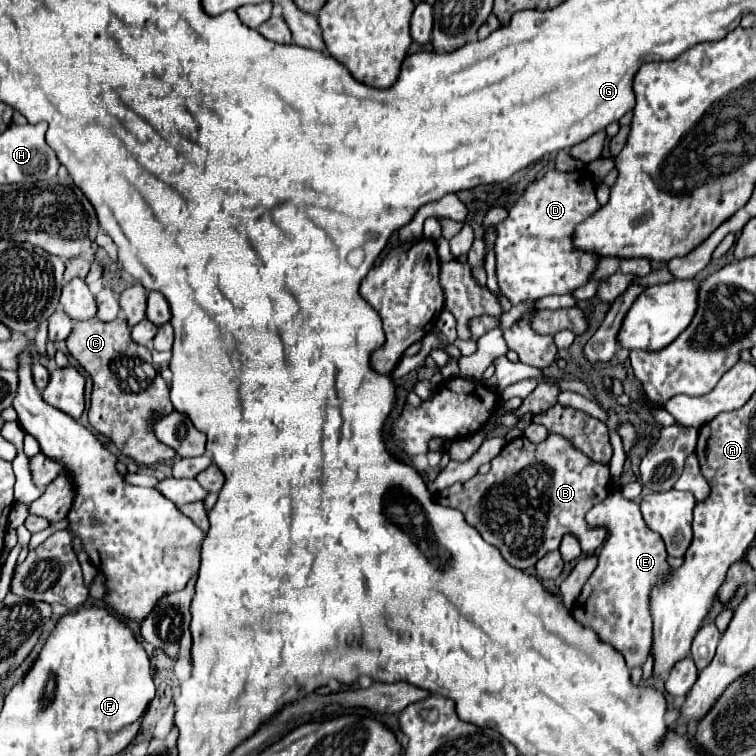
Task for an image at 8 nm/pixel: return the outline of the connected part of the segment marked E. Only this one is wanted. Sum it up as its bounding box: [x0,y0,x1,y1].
[572,493,672,669]

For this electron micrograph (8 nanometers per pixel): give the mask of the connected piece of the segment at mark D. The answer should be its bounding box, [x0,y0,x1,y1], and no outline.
[496,171,602,305]

